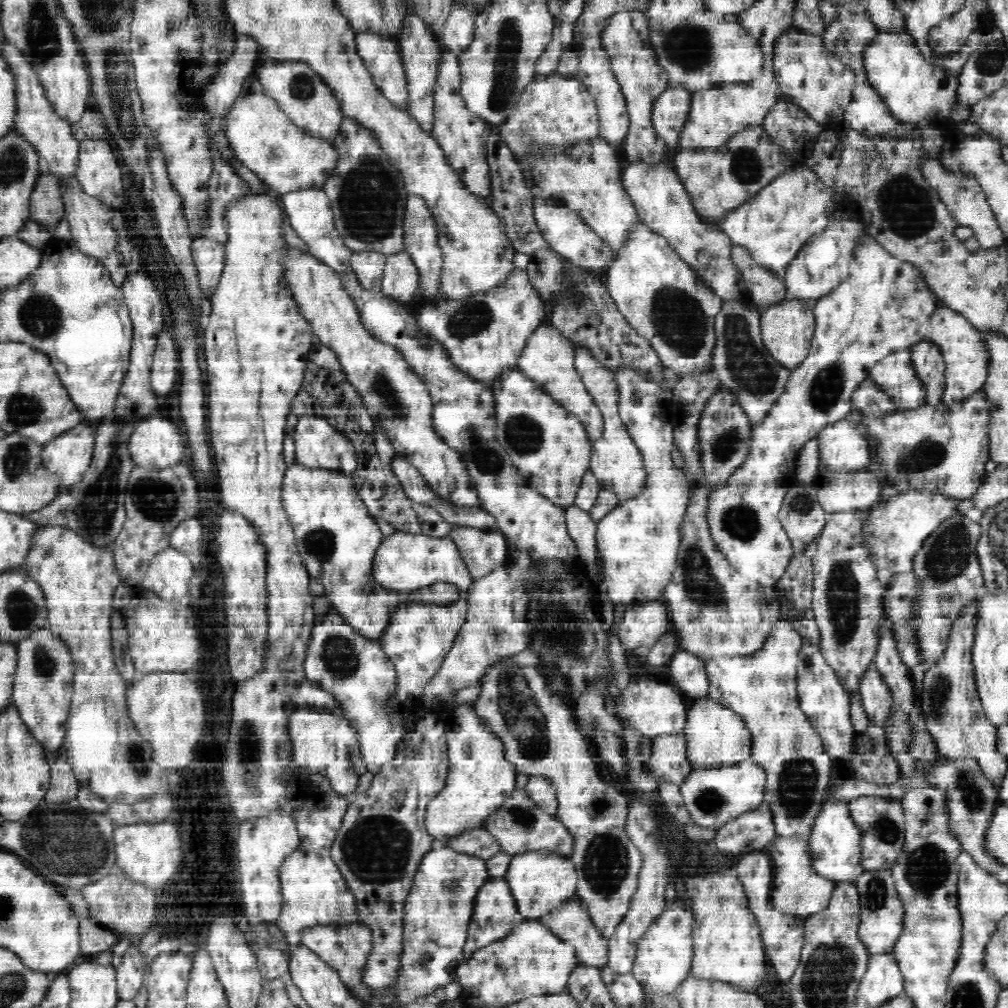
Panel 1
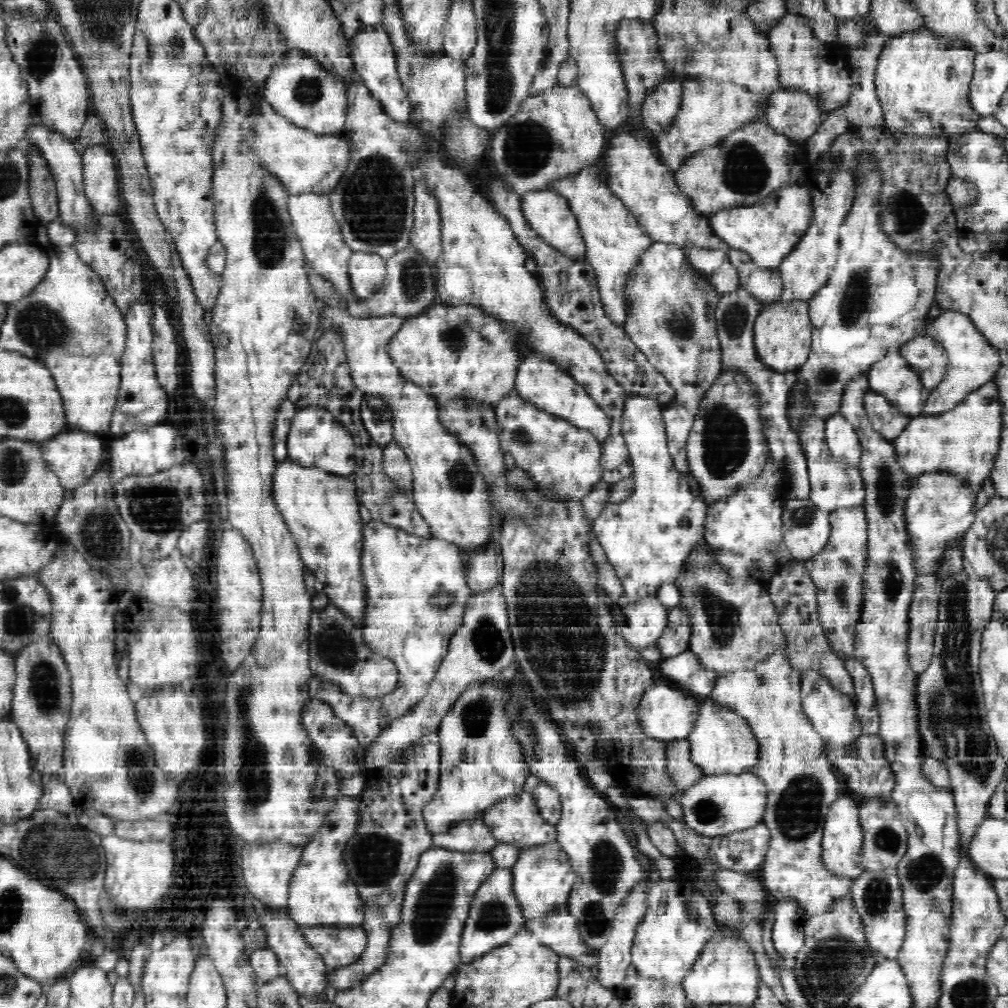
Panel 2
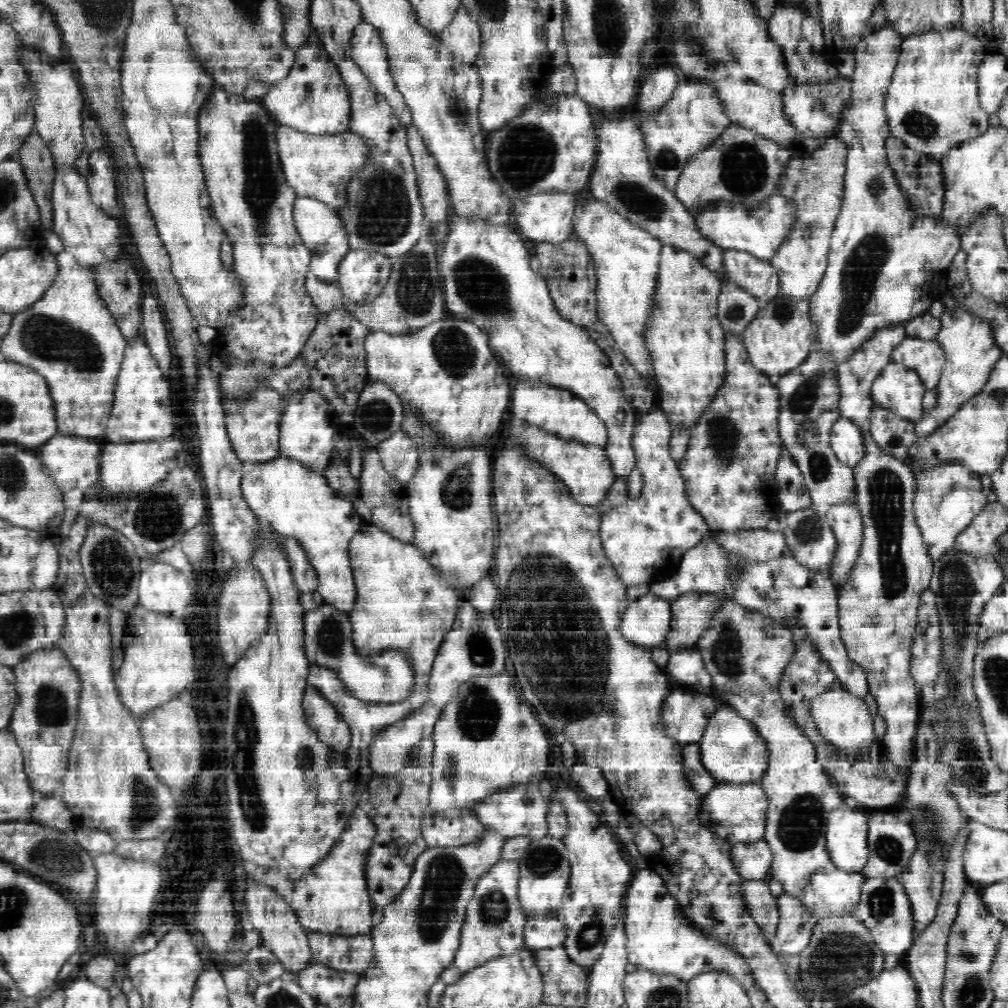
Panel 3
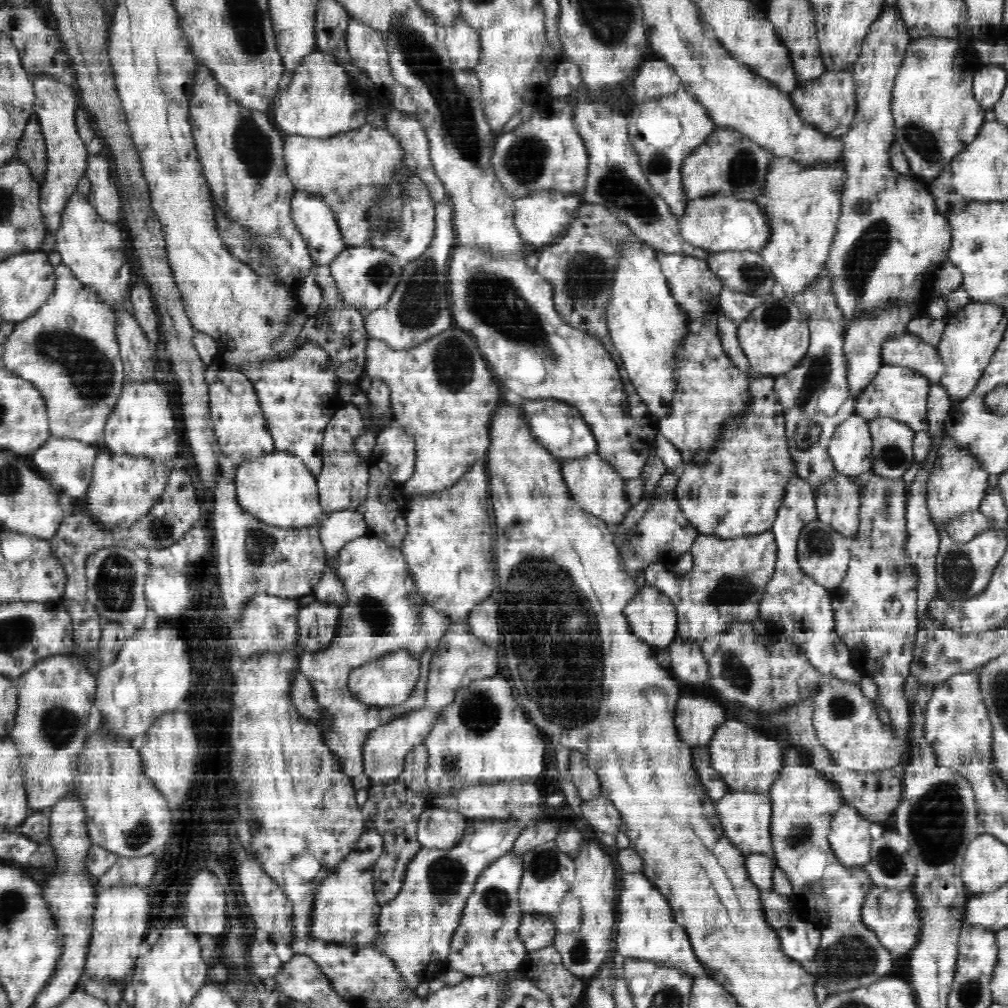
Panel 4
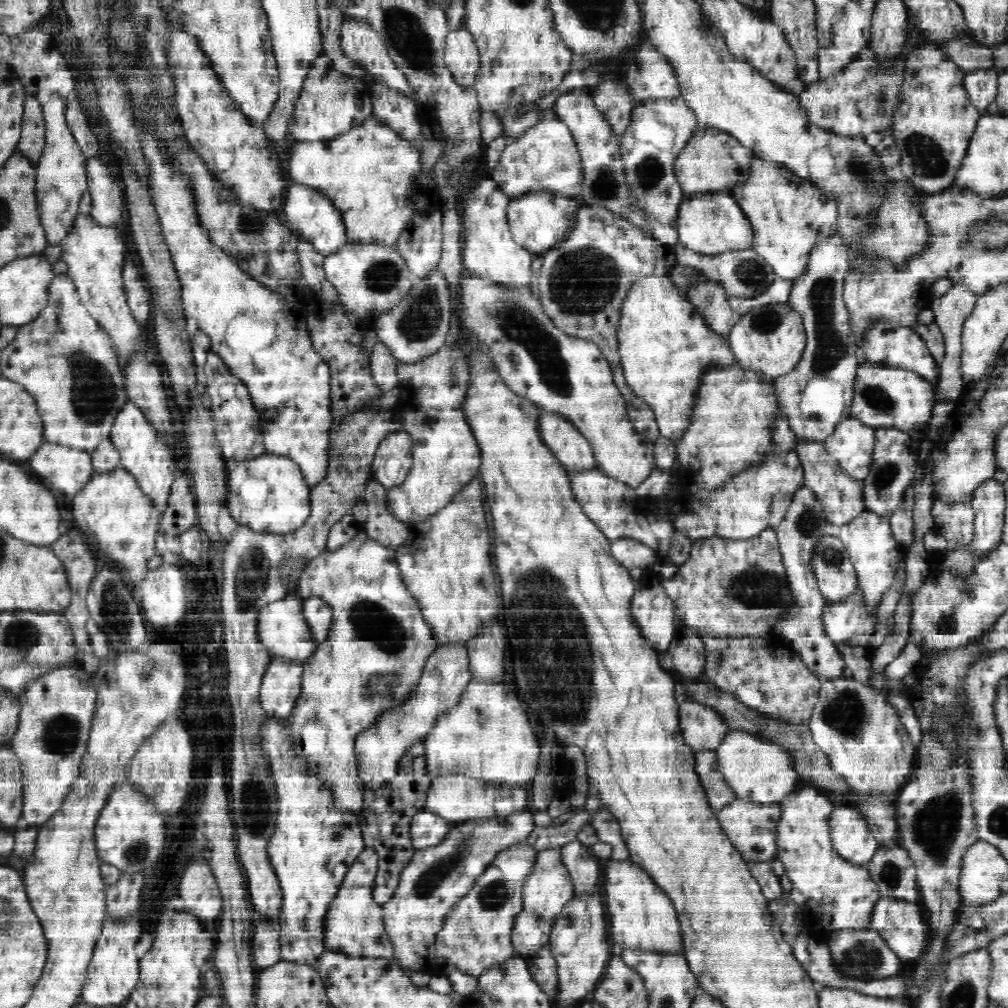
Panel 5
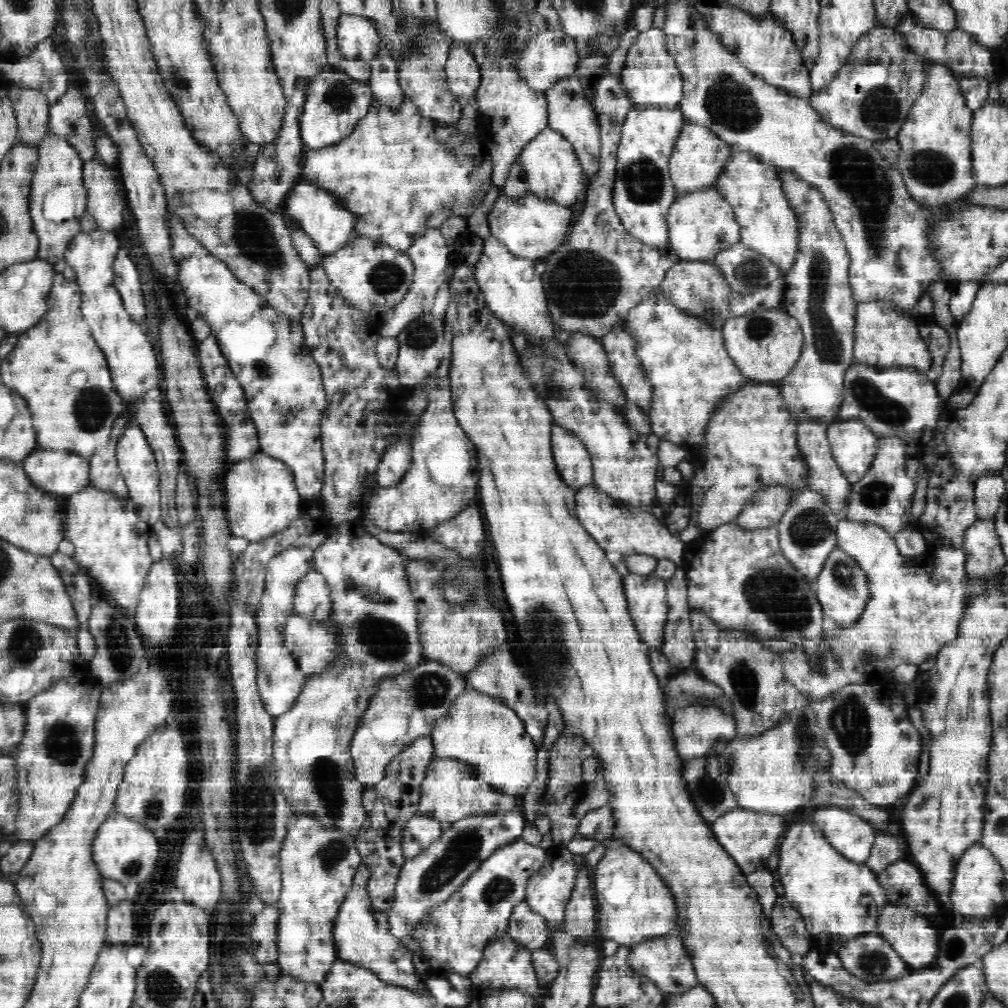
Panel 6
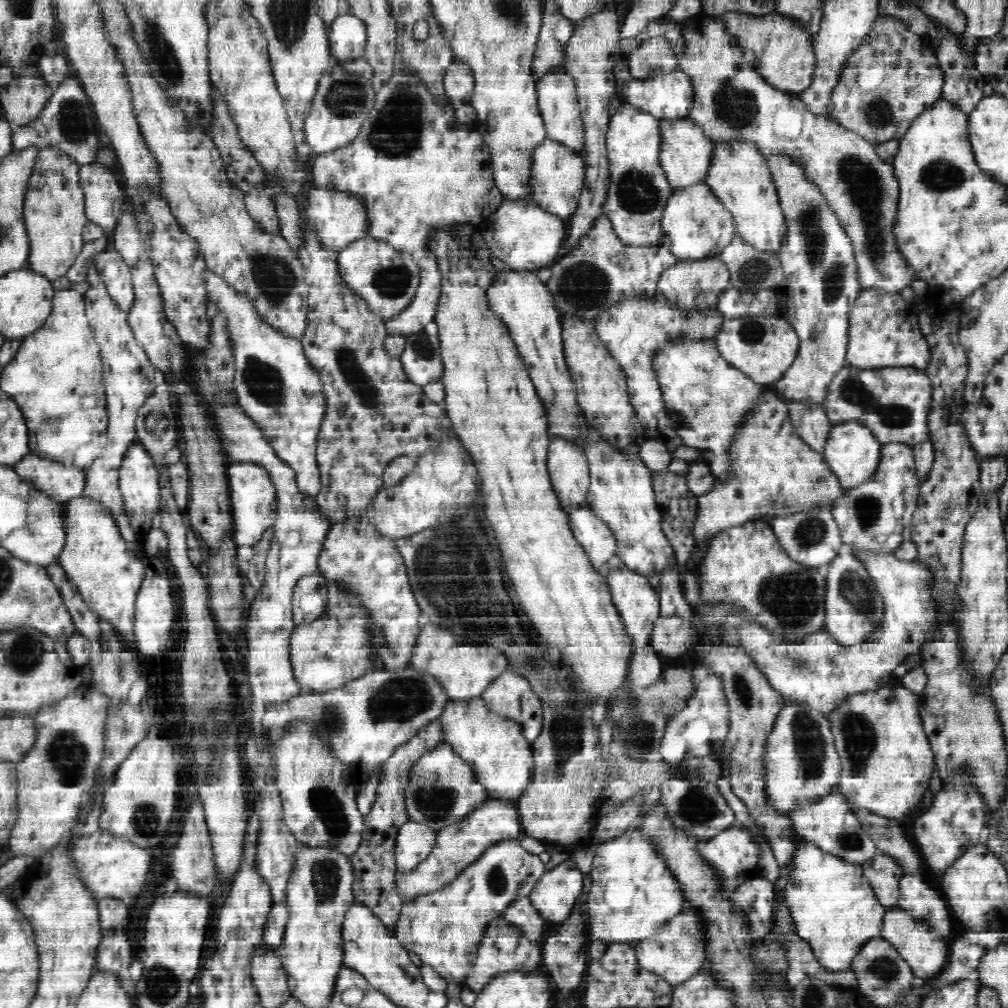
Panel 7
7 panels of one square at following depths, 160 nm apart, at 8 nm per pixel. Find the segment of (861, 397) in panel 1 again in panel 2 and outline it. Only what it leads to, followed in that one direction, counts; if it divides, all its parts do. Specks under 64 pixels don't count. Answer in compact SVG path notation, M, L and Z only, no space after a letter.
M870 388L862 394L862 407L874 430L880 432L889 442L894 440L894 436L898 436L908 420L908 416L896 410L883 394L873 392Z

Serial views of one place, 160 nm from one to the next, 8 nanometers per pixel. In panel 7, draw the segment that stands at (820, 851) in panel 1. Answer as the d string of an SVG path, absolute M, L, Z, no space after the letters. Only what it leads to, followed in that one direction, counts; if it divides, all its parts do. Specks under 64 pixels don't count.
M840 792L827 794L813 803L806 804L806 807L790 812L788 816L796 839L812 841L818 848L840 857L841 860L862 865L875 856L875 842L863 830L853 806Z

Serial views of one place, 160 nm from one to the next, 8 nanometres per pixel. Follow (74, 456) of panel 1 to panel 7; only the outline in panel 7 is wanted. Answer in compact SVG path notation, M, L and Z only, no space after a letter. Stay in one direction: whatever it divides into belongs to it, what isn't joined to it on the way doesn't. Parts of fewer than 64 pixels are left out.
M28 454L12 468L22 480L61 503L65 513L69 500L83 494L87 478L84 468L80 469L73 463L58 462Z

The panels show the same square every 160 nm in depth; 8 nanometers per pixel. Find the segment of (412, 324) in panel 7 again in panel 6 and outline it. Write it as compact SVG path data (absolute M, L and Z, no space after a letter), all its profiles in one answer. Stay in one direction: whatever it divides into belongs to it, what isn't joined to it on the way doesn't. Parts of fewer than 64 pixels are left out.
M426 228L425 232L420 232L411 241L405 252L414 267L413 281L401 302L381 317L382 327L378 332L381 336L396 337L420 313L431 310L435 302L436 291L444 282L443 272L448 259L448 247L446 247L446 241L440 229Z

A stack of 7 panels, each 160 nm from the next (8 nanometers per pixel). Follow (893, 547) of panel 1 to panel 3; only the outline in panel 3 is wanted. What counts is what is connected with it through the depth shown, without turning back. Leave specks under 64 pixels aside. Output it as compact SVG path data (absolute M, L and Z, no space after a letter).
M945 464L921 470L915 474L915 479L914 522L918 525L927 554L932 562L938 562L954 548L958 535L982 512L987 499L982 495L980 478L970 474L962 465Z

